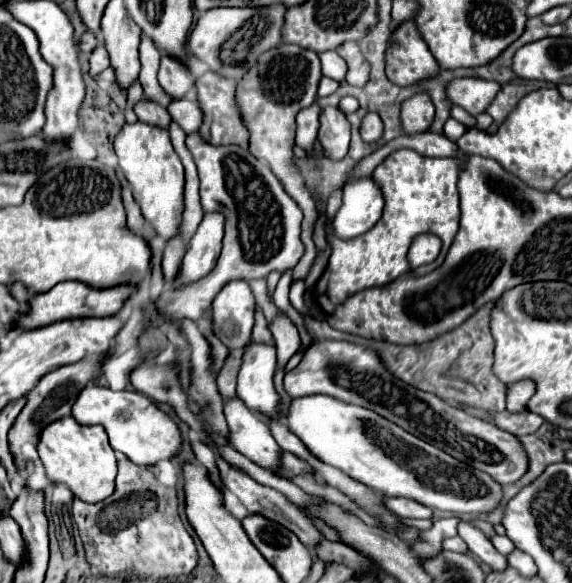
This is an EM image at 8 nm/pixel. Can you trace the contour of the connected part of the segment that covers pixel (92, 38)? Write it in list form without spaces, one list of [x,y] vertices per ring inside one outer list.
[[[85,32],[85,34],[81,36],[79,50],[81,50],[81,52],[87,52],[87,54],[91,54],[95,46],[99,46],[99,40],[97,40],[97,36],[95,36],[93,32]]]

